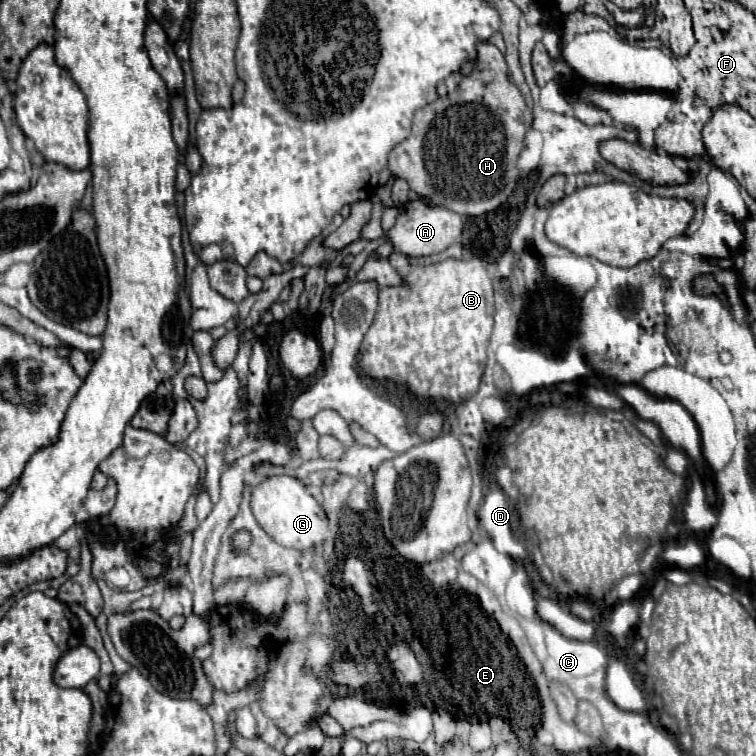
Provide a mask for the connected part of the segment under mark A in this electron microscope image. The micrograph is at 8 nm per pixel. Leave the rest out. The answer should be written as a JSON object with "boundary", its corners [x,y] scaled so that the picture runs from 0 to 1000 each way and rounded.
{"boundary":[[[552,263],[541,266],[533,276],[528,276],[522,298],[509,311],[520,321],[522,335],[530,335],[536,340],[560,340],[583,335],[594,324],[610,319],[610,306],[612,306],[612,287],[607,282],[599,282],[581,271],[565,271],[560,263]]]}

